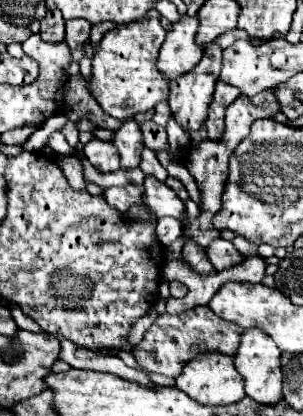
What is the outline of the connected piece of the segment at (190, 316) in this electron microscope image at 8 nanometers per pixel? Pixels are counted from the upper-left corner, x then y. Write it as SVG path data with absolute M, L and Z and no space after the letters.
M194 307L182 315L158 315L152 327L146 331L144 339L132 349L132 355L146 371L156 371L168 377L178 377L184 363L196 351L218 349L220 353L234 355L238 349L238 335L242 329L236 323L228 323L216 317L208 307Z

